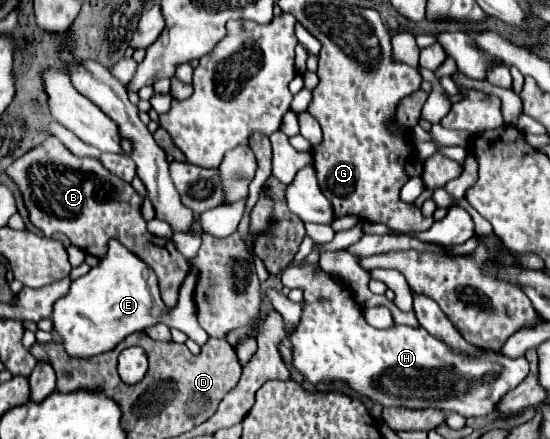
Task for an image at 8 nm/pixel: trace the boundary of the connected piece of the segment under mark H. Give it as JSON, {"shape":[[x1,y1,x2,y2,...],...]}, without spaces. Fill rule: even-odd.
{"shape":[[289,265,283,273,281,273,281,281,285,287,289,289,301,289,303,291,303,311,301,311,301,321,295,327,295,331,291,333,291,343,293,343,293,365,295,369,311,383,311,385,335,385,335,383,345,383,349,389,353,389,355,393,371,399,373,403,379,403,383,407,405,407,405,409,441,409,441,411,453,411,459,413,463,417,483,417,491,411,495,411,495,405,499,401,499,397,503,397,503,393,507,393,507,389,515,389,515,385,519,385,519,381,523,381,523,377,527,377,529,367,525,365,525,357,505,357,501,351,483,351,481,355,473,355,467,357,463,353,453,351,449,345,445,345,445,341,441,341,439,337,427,333,423,327,409,327,409,325,393,325,389,329,375,329,371,327,365,317,363,317,363,309,361,305,353,299,353,295,349,293,347,285,343,281,333,279,331,273,325,273,319,265]]}

